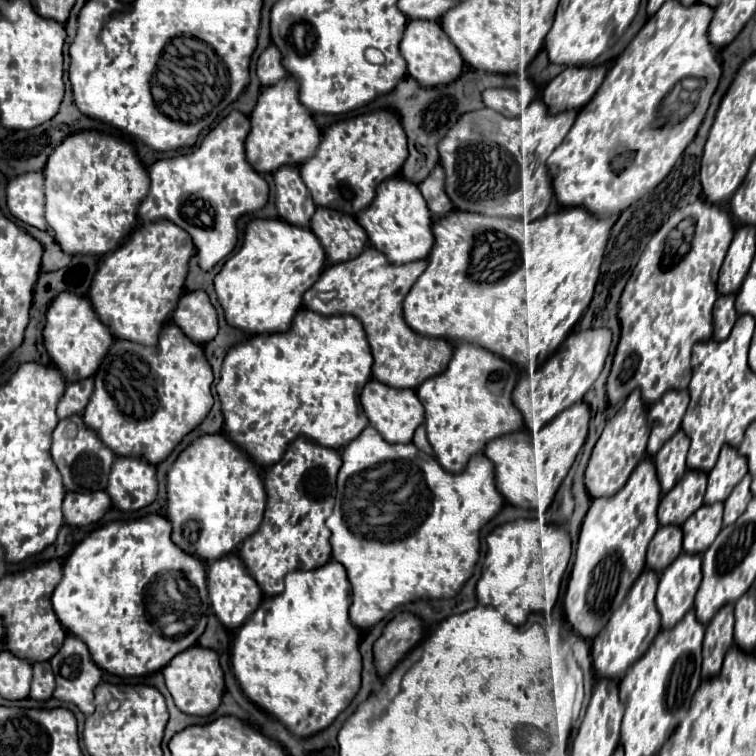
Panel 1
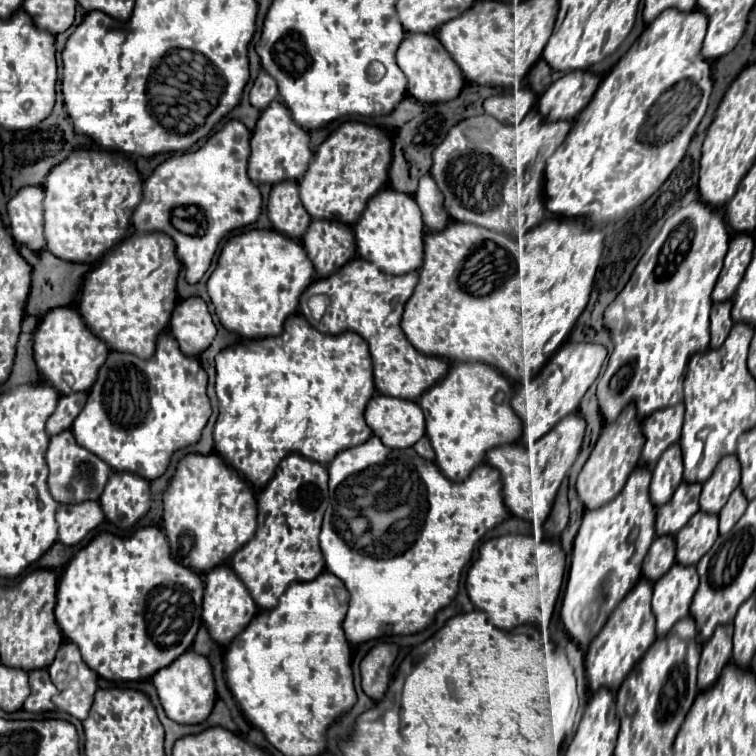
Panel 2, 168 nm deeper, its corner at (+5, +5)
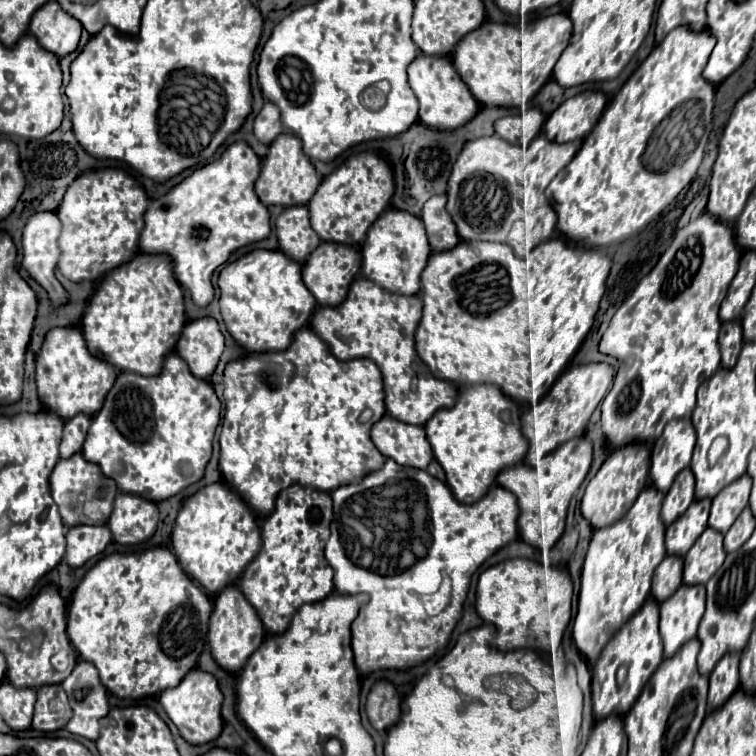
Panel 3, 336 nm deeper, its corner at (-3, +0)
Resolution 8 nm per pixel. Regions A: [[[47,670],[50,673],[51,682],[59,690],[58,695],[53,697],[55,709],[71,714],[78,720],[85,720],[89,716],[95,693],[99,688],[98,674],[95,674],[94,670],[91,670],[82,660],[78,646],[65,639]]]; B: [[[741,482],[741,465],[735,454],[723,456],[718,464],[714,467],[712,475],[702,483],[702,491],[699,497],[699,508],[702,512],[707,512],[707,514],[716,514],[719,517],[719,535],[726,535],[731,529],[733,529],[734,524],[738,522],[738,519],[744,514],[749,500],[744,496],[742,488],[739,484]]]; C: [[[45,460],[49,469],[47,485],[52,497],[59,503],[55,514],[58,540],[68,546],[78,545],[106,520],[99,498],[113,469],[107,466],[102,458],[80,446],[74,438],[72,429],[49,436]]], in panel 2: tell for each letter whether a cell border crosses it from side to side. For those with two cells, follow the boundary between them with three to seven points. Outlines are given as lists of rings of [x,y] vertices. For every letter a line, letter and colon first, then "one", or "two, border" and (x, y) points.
A: one
B: two, border (738, 485), (729, 494), (718, 514)
C: two, border (98, 501), (90, 499), (70, 504), (59, 503)

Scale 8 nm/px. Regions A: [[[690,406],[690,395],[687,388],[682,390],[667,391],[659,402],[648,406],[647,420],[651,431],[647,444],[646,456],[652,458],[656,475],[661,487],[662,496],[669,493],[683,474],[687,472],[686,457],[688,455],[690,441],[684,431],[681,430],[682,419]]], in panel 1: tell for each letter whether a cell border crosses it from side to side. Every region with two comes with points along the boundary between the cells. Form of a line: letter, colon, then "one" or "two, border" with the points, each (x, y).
A: two, border (680, 430), (665, 443), (651, 457)

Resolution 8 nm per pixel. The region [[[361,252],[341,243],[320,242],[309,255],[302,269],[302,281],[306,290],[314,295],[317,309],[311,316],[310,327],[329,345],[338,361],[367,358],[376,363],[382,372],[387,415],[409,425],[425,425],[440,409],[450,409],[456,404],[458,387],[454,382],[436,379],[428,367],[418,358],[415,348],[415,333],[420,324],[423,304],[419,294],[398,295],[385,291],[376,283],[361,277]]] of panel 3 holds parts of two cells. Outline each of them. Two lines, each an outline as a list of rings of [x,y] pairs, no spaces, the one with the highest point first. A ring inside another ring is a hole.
[[[320,242],[303,265],[302,281],[306,285],[306,290],[316,298],[317,306],[338,307],[348,296],[352,282],[361,274],[361,266],[359,250],[341,243]]]
[[[361,277],[350,285],[348,296],[338,307],[317,306],[310,327],[329,345],[338,361],[367,358],[382,372],[387,415],[409,425],[425,425],[440,409],[456,404],[458,387],[454,382],[436,379],[418,358],[415,333],[420,324],[423,304],[419,294],[398,295],[385,291]]]

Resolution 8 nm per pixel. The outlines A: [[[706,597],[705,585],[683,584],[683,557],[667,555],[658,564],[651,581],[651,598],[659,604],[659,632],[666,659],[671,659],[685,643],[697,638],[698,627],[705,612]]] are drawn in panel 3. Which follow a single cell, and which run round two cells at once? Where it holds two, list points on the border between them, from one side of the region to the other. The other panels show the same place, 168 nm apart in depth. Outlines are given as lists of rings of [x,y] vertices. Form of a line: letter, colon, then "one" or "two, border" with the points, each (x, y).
A: two, border (683, 584), (670, 595), (658, 603)

